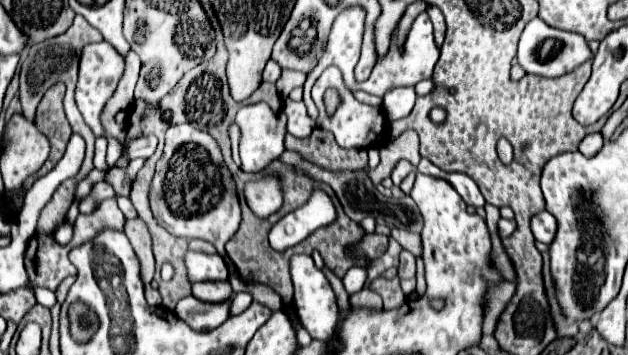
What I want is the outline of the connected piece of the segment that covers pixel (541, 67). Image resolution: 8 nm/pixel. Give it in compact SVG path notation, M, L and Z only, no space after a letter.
M538 17L532 19L526 29L522 31L520 43L518 43L518 63L526 73L534 73L540 77L560 77L564 73L570 73L578 65L582 65L586 59L590 59L592 53L588 49L588 43L578 33L568 33L554 29L546 23L542 23Z

